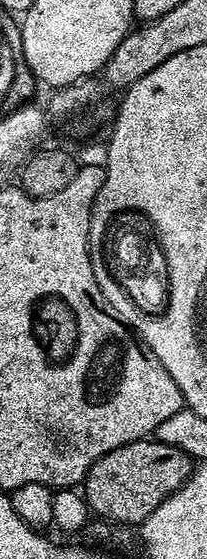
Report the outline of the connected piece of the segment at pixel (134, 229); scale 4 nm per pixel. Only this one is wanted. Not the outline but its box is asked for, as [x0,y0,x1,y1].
[102,211,170,313]

